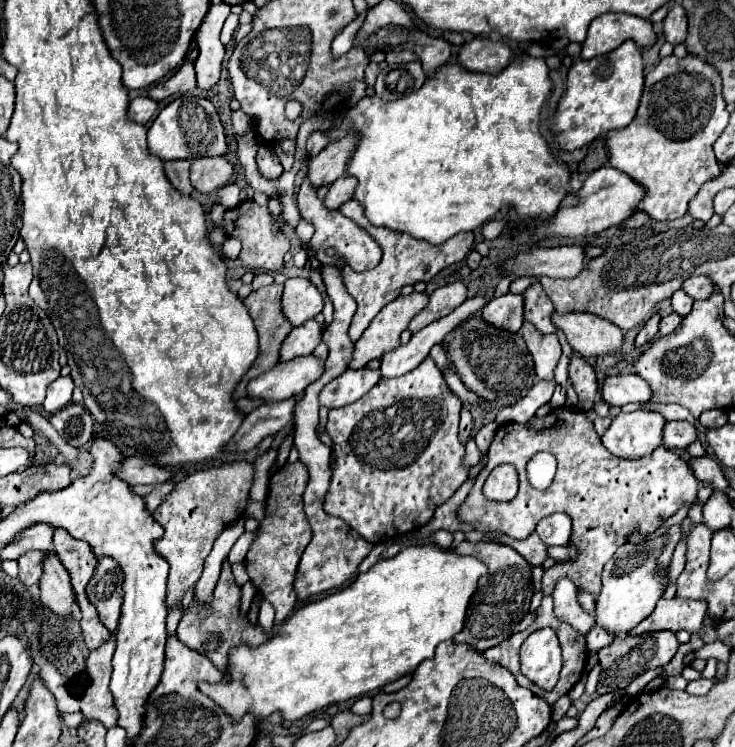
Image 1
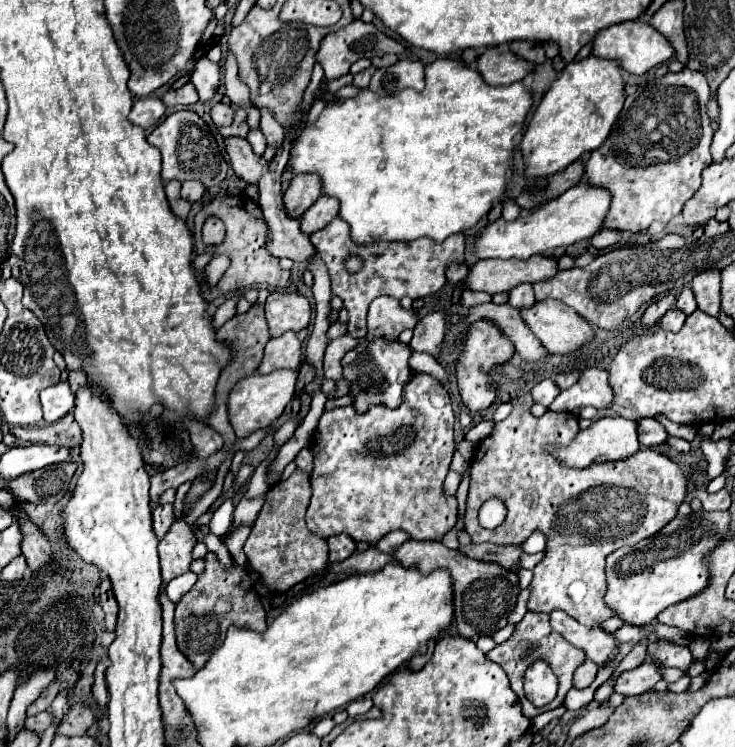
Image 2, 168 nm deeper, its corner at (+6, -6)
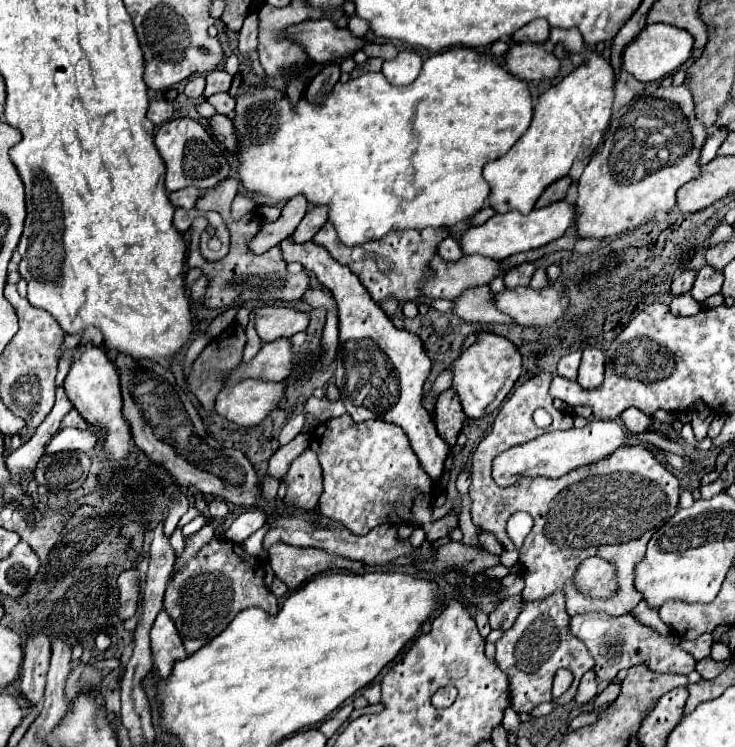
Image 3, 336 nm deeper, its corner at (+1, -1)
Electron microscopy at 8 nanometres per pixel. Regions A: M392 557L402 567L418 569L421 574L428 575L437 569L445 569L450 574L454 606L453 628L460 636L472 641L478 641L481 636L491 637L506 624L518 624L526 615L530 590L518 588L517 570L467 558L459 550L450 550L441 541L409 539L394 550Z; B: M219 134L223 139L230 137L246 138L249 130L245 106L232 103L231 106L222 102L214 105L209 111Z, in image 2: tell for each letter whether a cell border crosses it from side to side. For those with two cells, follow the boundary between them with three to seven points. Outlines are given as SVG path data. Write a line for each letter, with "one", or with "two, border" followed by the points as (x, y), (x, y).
A: two, border (521, 590), (516, 598), (515, 605), (508, 614), (507, 623)
B: two, border (231, 106), (233, 110), (231, 122), (226, 125), (216, 126)

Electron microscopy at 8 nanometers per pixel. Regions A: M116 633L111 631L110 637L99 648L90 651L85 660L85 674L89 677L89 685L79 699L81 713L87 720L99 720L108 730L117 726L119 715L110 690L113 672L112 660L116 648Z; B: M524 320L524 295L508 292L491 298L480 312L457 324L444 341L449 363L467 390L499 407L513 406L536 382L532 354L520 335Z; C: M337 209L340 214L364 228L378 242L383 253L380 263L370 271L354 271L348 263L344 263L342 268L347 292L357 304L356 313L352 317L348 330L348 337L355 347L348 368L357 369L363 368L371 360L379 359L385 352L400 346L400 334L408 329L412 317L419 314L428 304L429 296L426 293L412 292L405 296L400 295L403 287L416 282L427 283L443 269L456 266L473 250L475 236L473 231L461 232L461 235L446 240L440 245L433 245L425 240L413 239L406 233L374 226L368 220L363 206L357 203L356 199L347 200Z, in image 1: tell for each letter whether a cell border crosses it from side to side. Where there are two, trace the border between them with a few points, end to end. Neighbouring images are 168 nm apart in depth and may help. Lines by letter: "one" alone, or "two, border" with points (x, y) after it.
A: one
B: two, border (480, 312), (481, 316), (490, 323), (508, 331), (518, 331)
C: two, border (399, 295), (386, 303), (375, 314), (354, 343)

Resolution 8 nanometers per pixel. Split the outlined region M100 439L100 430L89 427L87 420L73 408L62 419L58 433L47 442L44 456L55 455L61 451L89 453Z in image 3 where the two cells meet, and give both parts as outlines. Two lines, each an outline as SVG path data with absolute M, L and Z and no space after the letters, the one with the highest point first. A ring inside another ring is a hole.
M71 409L67 415L65 415L65 418L62 419L60 428L77 428L77 429L82 429L85 430L89 428L87 424L87 420L83 419L81 417L81 414L76 411L76 409Z
M89 427L85 430L77 428L60 428L57 434L47 442L44 456L55 455L61 451L78 451L89 453L101 439L100 430Z

